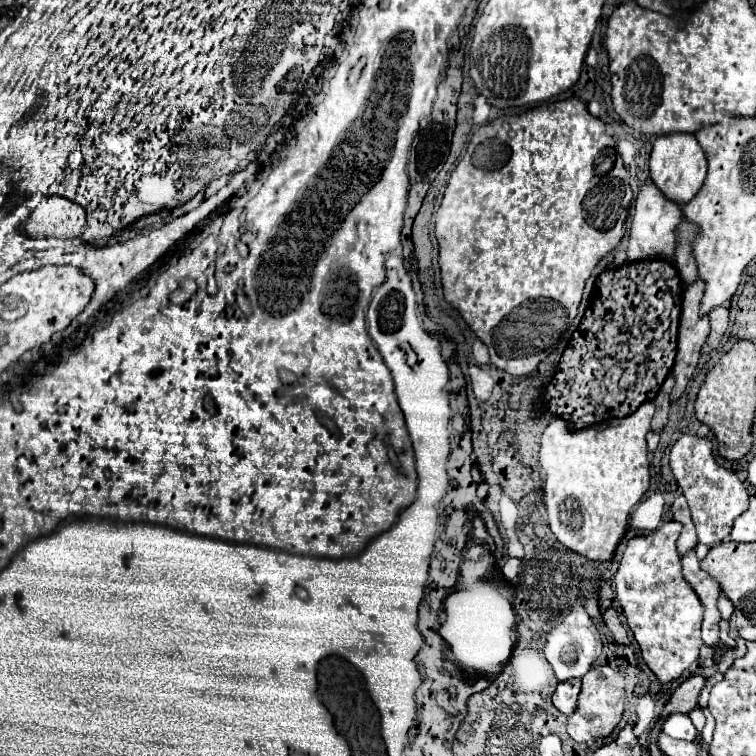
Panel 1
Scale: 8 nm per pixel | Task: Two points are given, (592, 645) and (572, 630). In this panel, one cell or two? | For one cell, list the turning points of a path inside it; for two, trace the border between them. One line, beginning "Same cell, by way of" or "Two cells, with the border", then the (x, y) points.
Same cell, by way of (582, 638)

